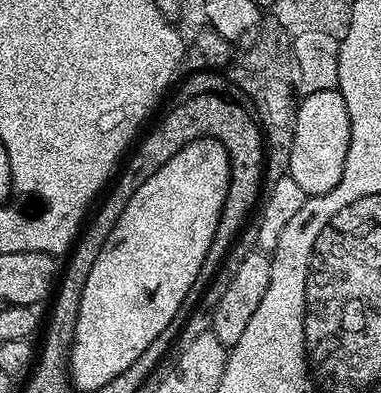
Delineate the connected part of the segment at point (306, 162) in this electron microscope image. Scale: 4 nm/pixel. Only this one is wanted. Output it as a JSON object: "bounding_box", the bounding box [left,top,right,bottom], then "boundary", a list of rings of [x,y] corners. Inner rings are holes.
{"bounding_box":[289,88,351,196],"boundary":[[[337,88],[305,95],[295,109],[289,178],[296,180],[307,196],[332,192],[332,188],[340,184],[340,176],[344,176],[344,160],[348,160],[351,136],[348,104],[344,104],[344,96]]]}

